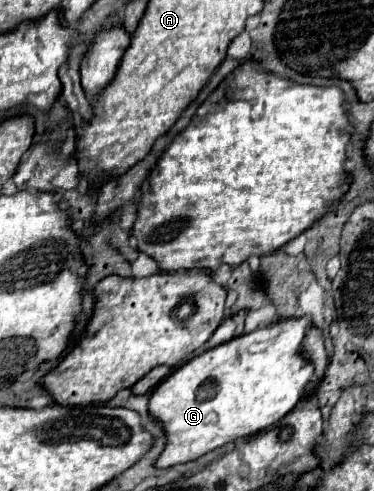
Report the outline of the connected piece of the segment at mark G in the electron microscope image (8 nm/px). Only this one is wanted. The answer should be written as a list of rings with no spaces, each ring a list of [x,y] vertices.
[[[302,316],[256,328],[250,334],[236,336],[212,350],[206,350],[204,354],[192,358],[188,364],[178,366],[166,380],[162,380],[156,390],[152,390],[148,402],[150,416],[162,424],[166,434],[166,446],[156,458],[154,466],[170,468],[196,460],[218,446],[234,442],[238,438],[254,436],[282,420],[298,404],[308,380],[314,374],[314,366],[298,354],[310,322],[310,316]]]

